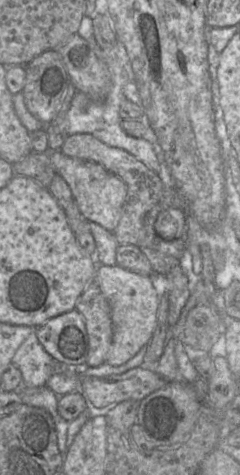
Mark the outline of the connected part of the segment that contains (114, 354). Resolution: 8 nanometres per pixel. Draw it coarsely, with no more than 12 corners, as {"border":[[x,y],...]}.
{"border":[[117,264],[95,277],[111,308],[107,362],[150,342],[160,296],[149,276]]}

